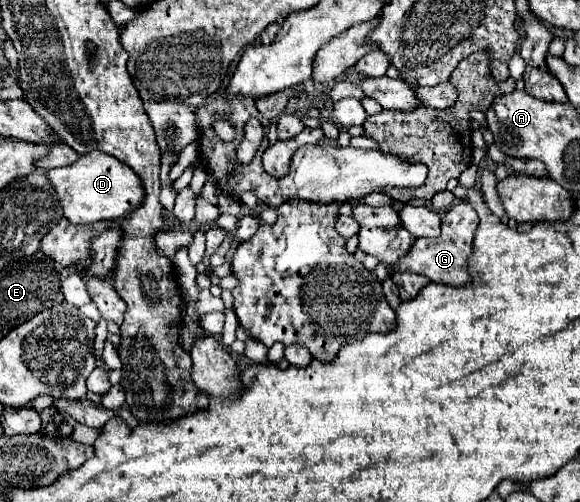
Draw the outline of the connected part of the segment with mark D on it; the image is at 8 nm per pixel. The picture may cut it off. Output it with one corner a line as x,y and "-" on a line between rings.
90,151
86,153
86,157
82,155
76,163
66,167
48,169
46,177
50,179
58,195
64,217
72,225
94,223
100,219
106,219
106,221
122,219
144,199
144,191
140,187
138,175
134,175
132,169
128,169
124,163
120,163
118,159
102,151

